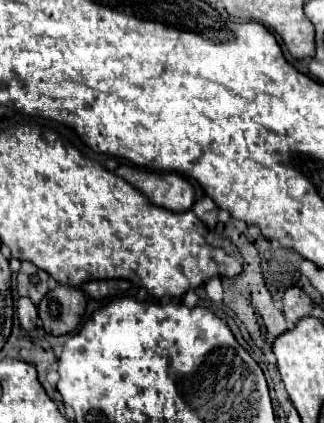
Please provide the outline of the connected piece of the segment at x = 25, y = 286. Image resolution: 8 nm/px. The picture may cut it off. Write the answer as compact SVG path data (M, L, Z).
M22 262L18 274L16 274L16 286L20 296L28 296L38 304L44 294L48 292L48 274L40 268L36 268L32 262Z

